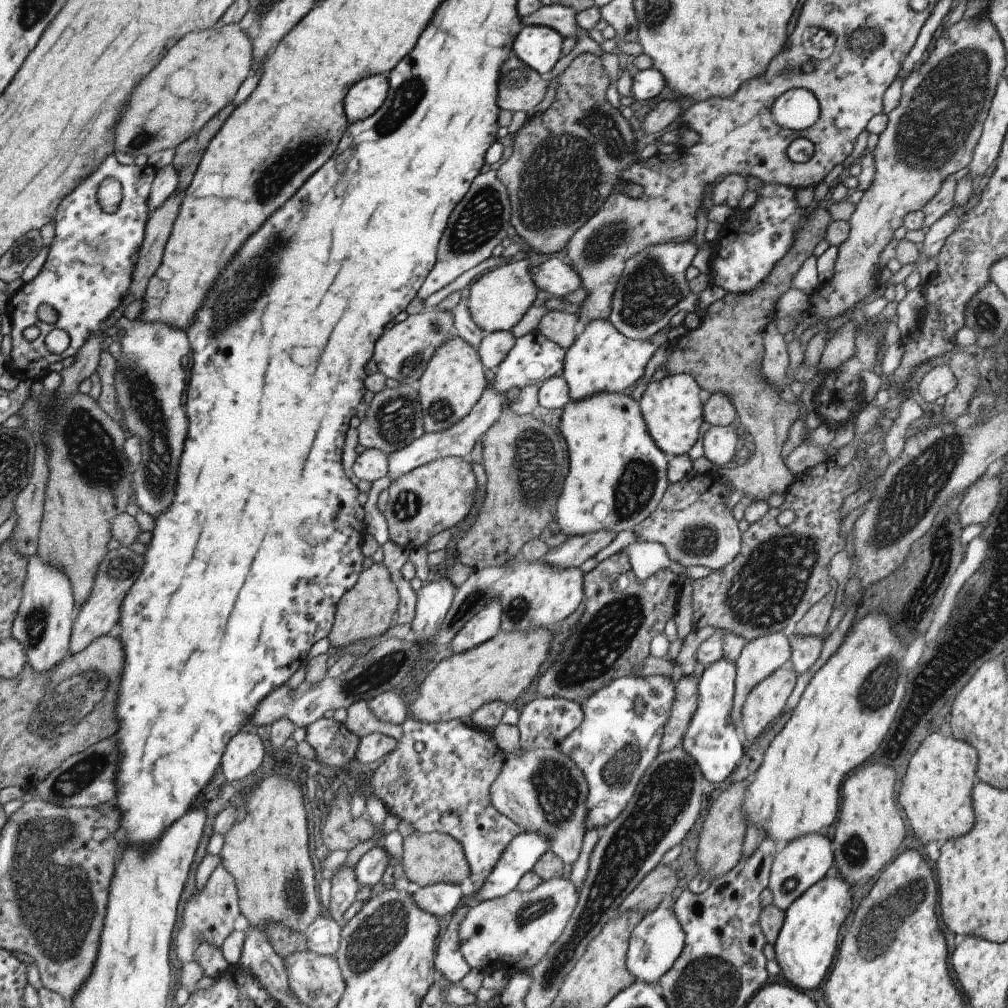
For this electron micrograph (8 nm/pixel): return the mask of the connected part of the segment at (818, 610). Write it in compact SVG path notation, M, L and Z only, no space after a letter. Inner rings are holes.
M831 587L829 592L815 604L812 604L809 610L798 620L794 627L797 633L819 637L824 632L830 610L834 608L833 598L835 598L835 588Z

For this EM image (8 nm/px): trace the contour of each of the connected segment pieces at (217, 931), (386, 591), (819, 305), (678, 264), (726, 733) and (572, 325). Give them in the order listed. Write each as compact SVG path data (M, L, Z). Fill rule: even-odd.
M220 863L211 872L204 887L191 896L183 908L183 924L175 934L175 940L173 940L175 958L181 964L192 960L194 950L198 947L195 938L199 934L203 936L203 940L200 943L209 943L210 947L221 946L223 939L234 930L233 924L235 924L235 918L239 914L234 878Z
M373 563L359 573L354 585L339 599L327 640L333 648L341 649L349 644L375 638L383 634L394 623L398 603L398 592L391 582L384 564Z
M985 13L981 15L976 14L974 17L971 17L967 20L959 19L958 22L949 28L942 30L941 35L936 39L935 45L933 46L933 49L931 50L927 60L925 60L925 63L921 64L917 70L911 71L903 81L900 102L897 107L893 108L893 110L887 114L886 126L884 130L878 134L878 140L873 151L871 152L874 158L873 180L871 181L871 184L863 191L863 195L861 196L859 202L857 202L855 205L853 214L851 214L847 221L849 223L850 229L847 238L838 246L837 258L835 259L833 265L831 278L822 284L816 284L817 292L813 290L811 291L811 294L808 297L809 307L807 310L805 310L805 314L811 312L811 314L818 316L818 320L823 323L826 323L827 321L834 322L835 320L843 317L845 312L851 310L851 308L853 308L857 302L861 302L861 300L863 300L863 298L865 298L865 296L872 291L875 284L878 282L876 279L876 272L878 268L880 268L877 267L877 262L879 262L879 254L881 254L881 250L883 250L885 245L891 241L891 238L893 238L893 232L895 232L895 230L902 225L902 219L907 213L921 210L922 206L938 193L942 182L945 180L945 178L947 178L947 176L949 176L949 174L953 174L953 172L957 172L964 166L967 167L970 164L975 145L977 144L980 134L982 133L982 124L984 123L985 117L987 116L998 78L1002 76L1005 65L1006 54L1003 43L1001 42L996 28L990 23L990 20L987 18Z
M689 237L687 240L682 241L653 243L647 245L643 251L636 252L626 258L620 278L617 279L617 284L612 294L608 321L627 338L645 340L651 338L661 328L664 328L671 320L671 316L677 314L679 310L693 313L696 310L699 294L690 291L684 274L691 264L697 249L698 247L695 245L693 237Z
M724 657L707 665L698 678L698 705L682 738L682 749L694 760L705 784L725 780L741 761L744 754L743 740L735 725L730 722L734 697L734 662Z
M547 311L538 324L537 332L565 352L577 335L578 326L578 318L573 312Z

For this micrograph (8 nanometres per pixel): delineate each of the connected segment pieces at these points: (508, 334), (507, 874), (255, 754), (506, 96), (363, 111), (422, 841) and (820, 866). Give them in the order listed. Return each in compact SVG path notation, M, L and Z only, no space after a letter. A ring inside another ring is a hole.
M493 331L481 339L475 349L484 368L495 368L507 356L514 345L515 338L511 331Z
M521 831L505 845L503 852L499 855L494 869L486 876L482 887L475 893L468 896L462 896L459 905L465 903L479 904L481 901L488 901L500 896L505 896L509 891L513 891L516 887L517 881L520 880L524 872L531 871L537 859L550 848L550 840L543 834L537 831Z
M251 728L241 730L231 737L221 755L221 772L227 782L249 776L263 762L265 748Z
M514 54L501 66L497 80L497 106L500 110L526 112L543 100L546 77L538 75Z
M371 76L359 80L349 88L343 98L343 114L347 118L346 124L369 118L385 100L387 92L387 76Z
M431 831L414 833L402 838L402 854L400 864L404 878L412 887L424 887L440 882L459 883L468 877L469 869L461 845L445 833Z
M822 833L798 836L778 848L770 864L768 888L772 894L772 903L784 911L807 888L815 884L833 867L834 856L830 840Z

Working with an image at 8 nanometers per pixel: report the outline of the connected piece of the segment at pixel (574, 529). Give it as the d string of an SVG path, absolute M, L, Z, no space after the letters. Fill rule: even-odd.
M598 392L576 401L568 400L562 407L559 432L568 448L568 473L559 489L556 522L559 530L571 537L609 529L618 532L632 528L657 506L668 485L666 468L669 457L657 448L646 431L638 400L624 393Z

